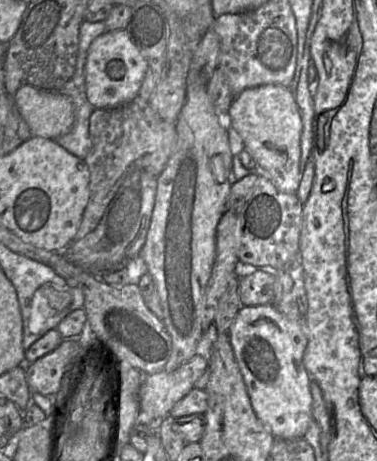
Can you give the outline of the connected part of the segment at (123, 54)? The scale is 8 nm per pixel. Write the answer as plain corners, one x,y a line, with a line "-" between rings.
126,29
101,34
90,45
84,68
89,102
95,108
114,108
132,102
139,95
147,66

